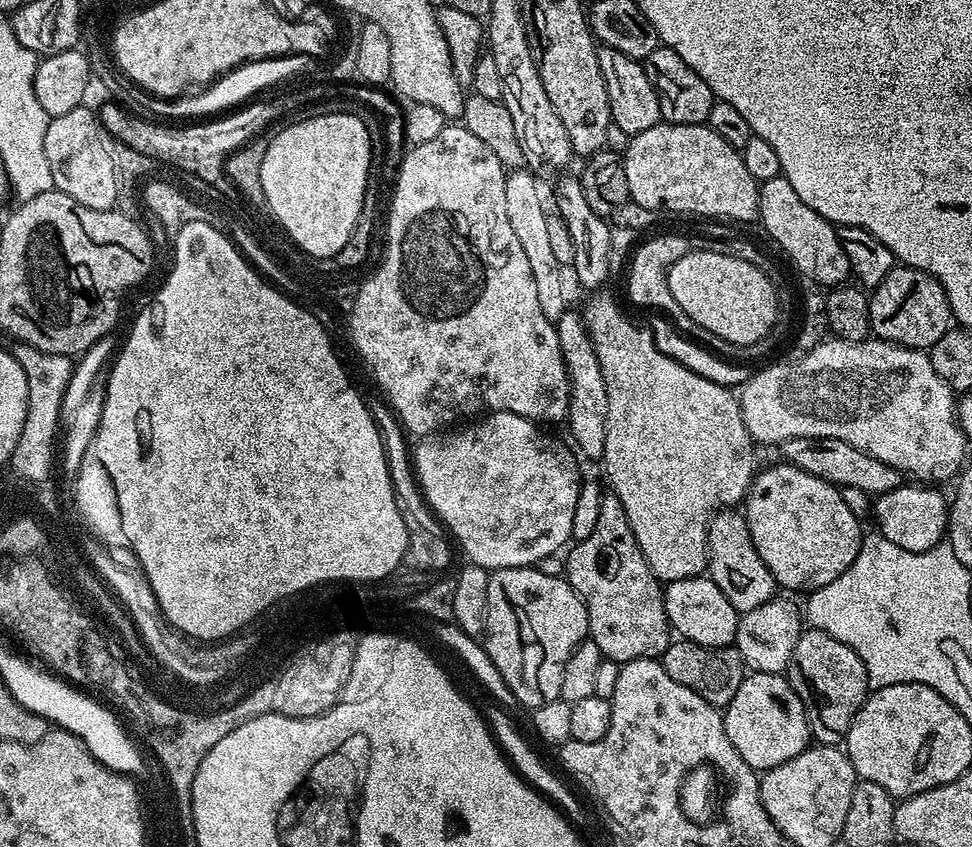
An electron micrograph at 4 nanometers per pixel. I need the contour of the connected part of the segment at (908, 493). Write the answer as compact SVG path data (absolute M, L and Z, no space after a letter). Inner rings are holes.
M916 482L901 483L899 488L884 492L874 500L874 516L879 535L885 536L902 550L925 552L945 539L948 531L949 501L936 486L921 486Z

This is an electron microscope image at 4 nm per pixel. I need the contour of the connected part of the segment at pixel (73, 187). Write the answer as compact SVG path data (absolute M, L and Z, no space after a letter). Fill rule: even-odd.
M81 106L61 116L51 117L46 130L44 149L50 162L50 170L54 174L55 191L70 194L70 198L74 198L82 206L90 206L94 210L115 209L120 184L116 181L116 164L112 161L112 147L114 147L112 137L102 126L99 115L93 109L91 112L88 106Z

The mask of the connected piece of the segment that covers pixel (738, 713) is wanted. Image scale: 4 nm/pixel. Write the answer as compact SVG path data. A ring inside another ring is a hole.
M749 671L738 686L738 694L723 709L726 738L738 750L742 762L757 770L767 770L798 758L813 739L804 703L783 675Z

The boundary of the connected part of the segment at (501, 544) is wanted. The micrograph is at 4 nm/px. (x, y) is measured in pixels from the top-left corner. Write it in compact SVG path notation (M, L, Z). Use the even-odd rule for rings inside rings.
M493 412L477 419L477 424L472 424L469 428L460 428L457 432L451 430L441 431L439 434L429 435L421 439L417 448L414 448L414 471L415 478L419 483L419 489L423 493L427 507L438 517L439 523L451 535L456 535L458 543L464 547L467 559L480 568L495 570L498 568L527 568L539 565L539 560L544 560L547 556L552 556L564 543L569 543L572 535L572 522L574 520L574 506L580 493L581 481L576 480L576 468L568 461L568 456L551 440L548 436L543 436L539 432L537 421L527 420L518 414L508 412Z

